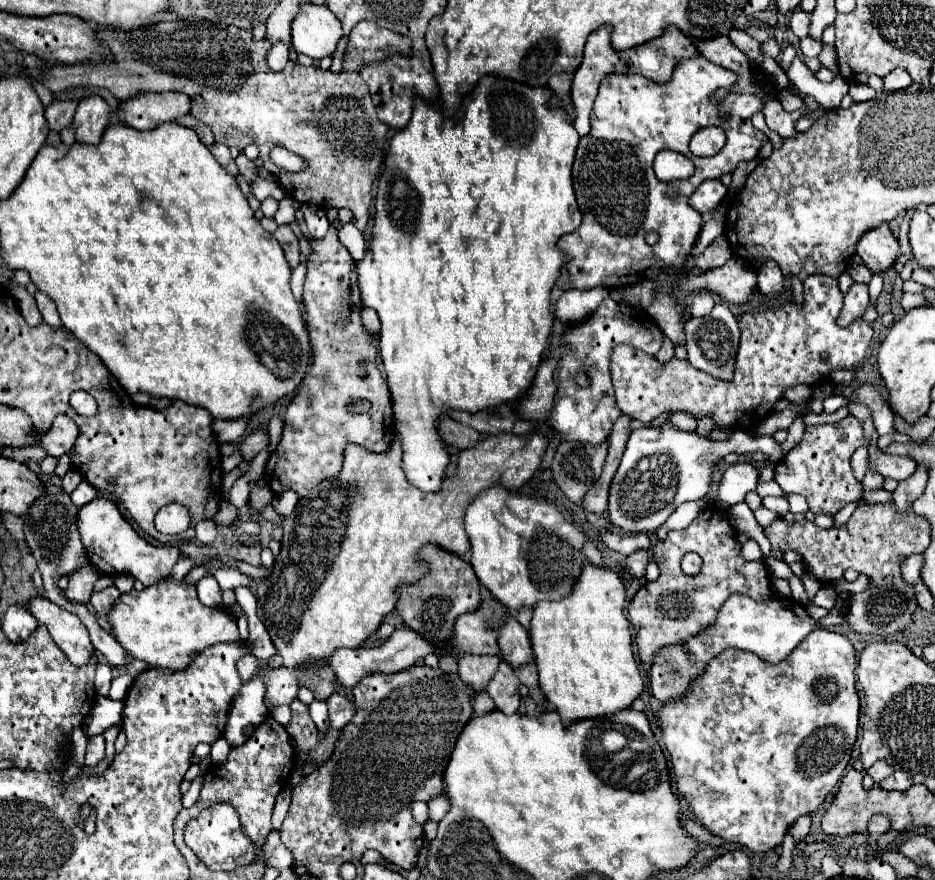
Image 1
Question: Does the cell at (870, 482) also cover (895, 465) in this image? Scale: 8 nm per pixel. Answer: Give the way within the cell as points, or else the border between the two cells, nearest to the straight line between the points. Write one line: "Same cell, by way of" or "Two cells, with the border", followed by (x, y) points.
Two cells, with the border (870, 460), (873, 463), (873, 468), (876, 468), (877, 472), (882, 477), (885, 478)

